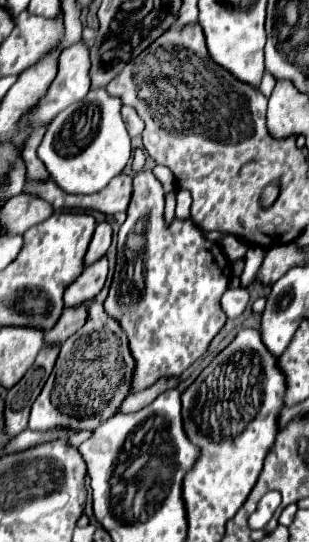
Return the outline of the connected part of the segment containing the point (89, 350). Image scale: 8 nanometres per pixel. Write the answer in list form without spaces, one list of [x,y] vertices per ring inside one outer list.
[[[90,301],[86,323],[60,347],[54,371],[32,405],[28,427],[38,431],[56,425],[68,425],[74,431],[96,429],[116,413],[118,405],[128,395],[132,367],[134,359],[128,349],[126,333],[114,317],[106,315],[100,303]]]

